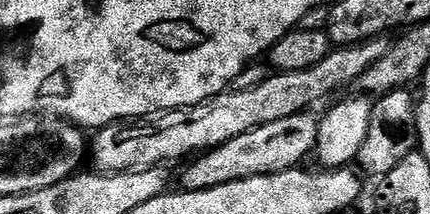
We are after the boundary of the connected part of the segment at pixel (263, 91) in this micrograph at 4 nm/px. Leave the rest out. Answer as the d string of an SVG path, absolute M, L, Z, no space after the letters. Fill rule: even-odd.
M380 37L348 47L336 46L321 61L317 61L317 65L309 65L309 69L271 73L252 82L252 87L243 87L240 91L228 89L192 107L178 107L172 111L161 111L158 115L118 119L116 123L105 125L94 132L95 139L93 135L89 143L89 159L103 173L142 171L145 167L156 167L185 155L189 157L219 147L233 137L241 137L241 133L249 133L249 129L257 129L261 125L269 125L269 121L281 121L285 117L306 112L346 79L358 80L365 69L385 57L391 44L390 38Z

